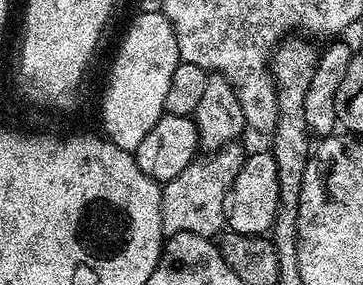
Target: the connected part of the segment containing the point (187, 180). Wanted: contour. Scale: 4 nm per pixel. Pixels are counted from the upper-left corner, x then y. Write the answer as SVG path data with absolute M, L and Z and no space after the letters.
M233 141L205 157L196 157L195 161L187 165L185 172L177 172L173 180L162 183L161 216L164 235L193 232L202 238L214 239L215 233L224 229L227 194L231 191L233 180L237 180L237 172L241 172L245 157L245 150L239 145L238 141Z

